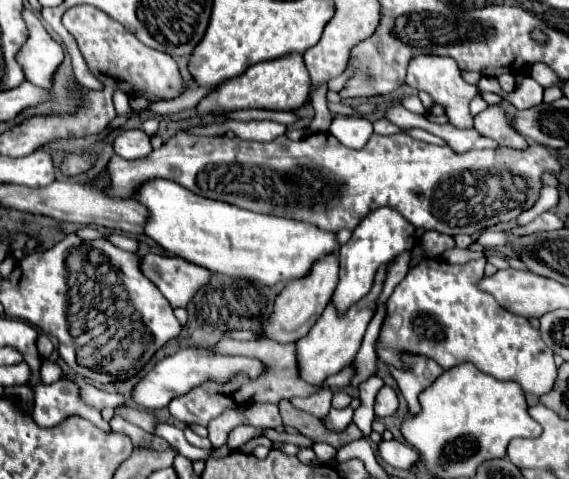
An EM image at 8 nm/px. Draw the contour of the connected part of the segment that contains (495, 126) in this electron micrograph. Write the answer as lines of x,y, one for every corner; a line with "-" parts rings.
493,105
493,107
487,107
483,113
479,113
475,117
475,129
485,135
485,137
491,137
495,139
499,145
505,145
505,147
513,147
513,149
527,149
529,143
525,137
521,137
513,125
509,125
509,119
507,119
507,113
499,107
499,105

